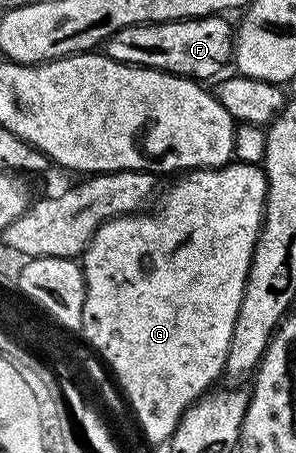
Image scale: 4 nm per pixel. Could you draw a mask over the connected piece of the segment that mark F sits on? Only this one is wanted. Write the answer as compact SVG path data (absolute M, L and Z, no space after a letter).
M226 17L180 18L173 22L142 22L139 26L121 28L105 43L107 57L124 62L130 66L147 66L150 70L164 70L167 74L178 74L192 80L214 79L223 65L230 63L235 48L233 26L226 22Z

